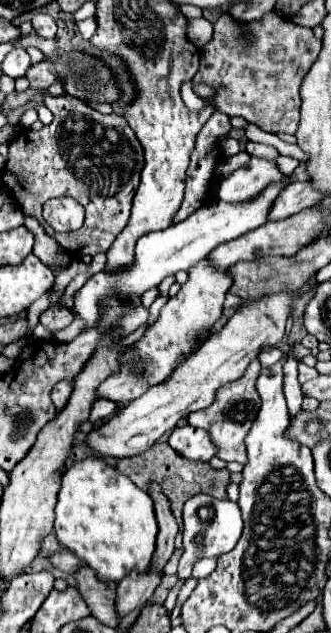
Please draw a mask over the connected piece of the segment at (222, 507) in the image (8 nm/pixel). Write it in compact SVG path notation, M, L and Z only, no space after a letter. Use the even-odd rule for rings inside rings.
M195 494L191 496L185 506L183 506L183 556L179 560L179 578L189 578L191 576L191 568L197 560L201 558L217 558L229 550L235 548L239 536L241 536L241 530L243 530L243 520L241 520L241 510L239 510L239 504L229 500L229 498L223 498L223 500L217 500L209 494ZM201 506L213 506L215 508L215 516L213 520L209 522L203 522L199 516L197 516L197 510Z

